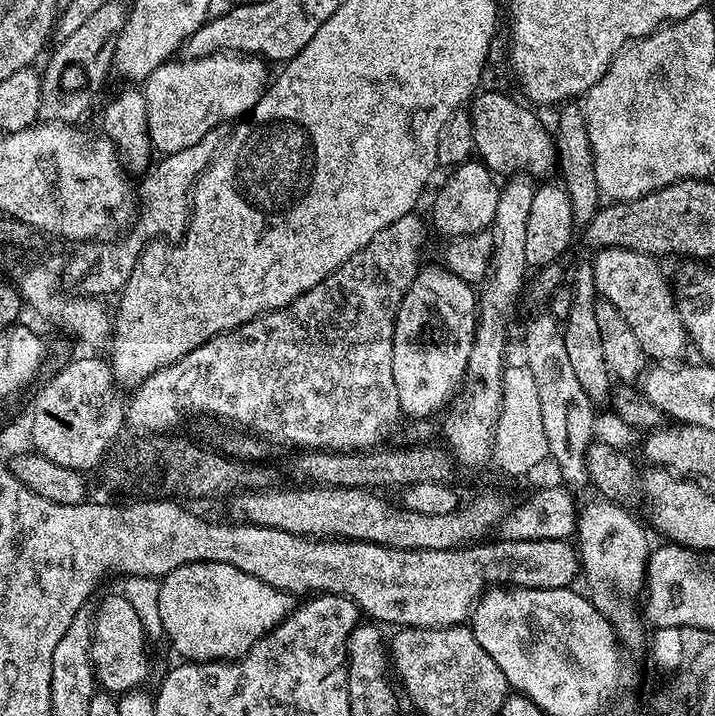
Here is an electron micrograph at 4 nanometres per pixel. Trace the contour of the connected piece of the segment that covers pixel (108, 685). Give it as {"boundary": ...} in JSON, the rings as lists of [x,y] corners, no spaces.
{"boundary":[[[123,594],[108,596],[96,608],[96,625],[92,635],[92,668],[96,672],[96,683],[105,692],[123,694],[137,689],[148,676],[148,647],[150,641],[134,606],[126,602]]]}

